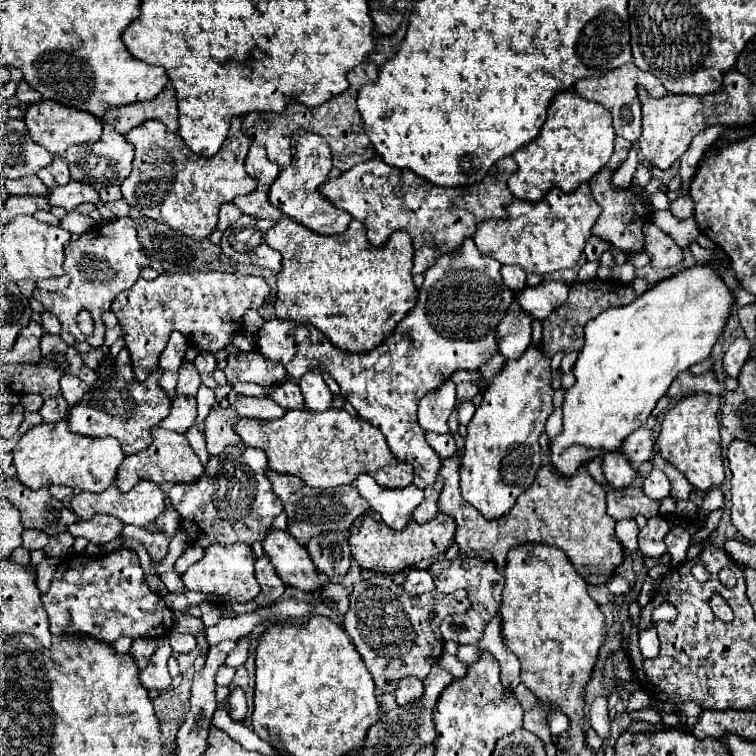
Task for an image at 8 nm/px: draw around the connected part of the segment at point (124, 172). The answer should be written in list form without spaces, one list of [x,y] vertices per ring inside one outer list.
[[[103,123],[103,135],[97,143],[69,147],[65,151],[65,159],[67,159],[67,165],[69,165],[71,179],[93,185],[95,189],[101,189],[101,187],[109,187],[109,185],[121,185],[121,181],[131,173],[133,147],[109,123]]]

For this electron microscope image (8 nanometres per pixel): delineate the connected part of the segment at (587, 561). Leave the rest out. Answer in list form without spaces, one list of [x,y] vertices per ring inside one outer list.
[[[461,453],[443,459],[439,477],[445,481],[439,497],[439,511],[451,515],[457,523],[457,545],[460,557],[479,555],[493,559],[497,567],[505,565],[507,551],[521,543],[545,543],[559,547],[567,553],[575,571],[585,579],[609,577],[623,563],[623,547],[615,537],[615,521],[605,511],[605,489],[593,481],[589,471],[581,467],[575,475],[559,475],[551,463],[539,467],[535,483],[519,495],[515,507],[499,519],[483,519],[475,507],[471,507],[459,491],[459,463]]]

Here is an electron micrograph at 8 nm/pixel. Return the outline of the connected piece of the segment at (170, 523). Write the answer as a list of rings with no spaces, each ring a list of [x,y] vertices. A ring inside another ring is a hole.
[[[175,509],[165,511],[163,517],[157,519],[157,525],[159,525],[159,529],[161,529],[163,533],[167,533],[169,537],[173,537],[175,531],[177,531],[177,527],[179,527],[179,513],[177,513]]]

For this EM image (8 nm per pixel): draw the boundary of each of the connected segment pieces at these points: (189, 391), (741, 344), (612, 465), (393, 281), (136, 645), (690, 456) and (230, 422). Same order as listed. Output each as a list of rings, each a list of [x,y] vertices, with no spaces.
[[[183,361],[179,367],[179,381],[177,381],[177,393],[179,395],[197,395],[197,389],[201,385],[201,377],[191,361]]]
[[[743,337],[743,339],[735,339],[727,351],[725,351],[725,357],[723,357],[723,371],[729,375],[729,377],[737,377],[739,375],[739,369],[741,365],[747,361],[749,357],[749,351],[751,351],[751,343]]]
[[[607,453],[603,457],[603,475],[613,489],[621,489],[637,477],[637,469],[633,469],[619,453]]]
[[[289,217],[277,221],[267,233],[265,243],[283,255],[283,269],[277,273],[275,313],[279,319],[293,319],[317,327],[335,347],[351,353],[365,353],[385,341],[395,325],[413,309],[417,289],[413,285],[413,245],[405,231],[395,231],[383,247],[371,247],[361,221],[353,219],[343,235],[319,235]]]
[[[135,639],[135,641],[133,641],[131,655],[135,657],[135,661],[137,661],[139,669],[147,667],[147,663],[149,663],[149,657],[151,657],[151,653],[155,651],[155,647],[157,647],[155,639]]]
[[[695,393],[681,399],[665,413],[661,433],[657,437],[657,451],[671,461],[693,485],[695,491],[709,491],[719,487],[725,479],[721,447],[719,447],[719,397],[711,393]]]
[[[211,407],[207,419],[205,419],[205,439],[207,439],[207,451],[209,455],[219,455],[227,445],[239,445],[241,439],[235,433],[235,423],[239,415],[227,407]]]

